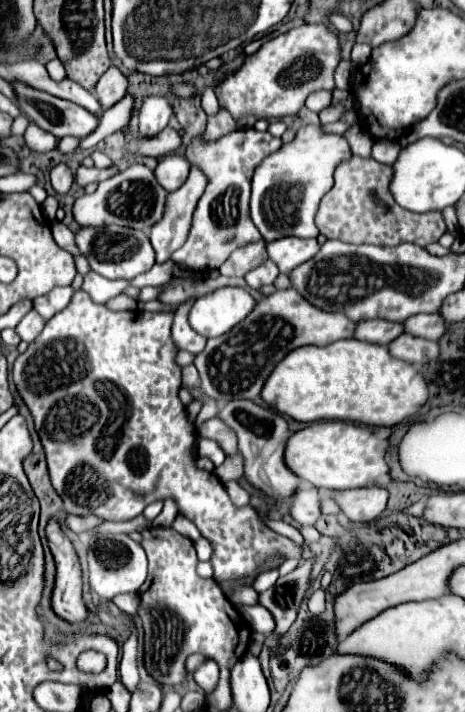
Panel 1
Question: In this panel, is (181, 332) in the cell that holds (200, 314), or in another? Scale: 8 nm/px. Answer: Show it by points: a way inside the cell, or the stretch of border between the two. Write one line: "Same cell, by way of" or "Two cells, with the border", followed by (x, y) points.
Two cells, with the border (195, 298), (194, 305), (189, 309), (188, 320), (190, 326), (196, 332), (198, 332), (198, 334), (205, 336), (207, 339)

